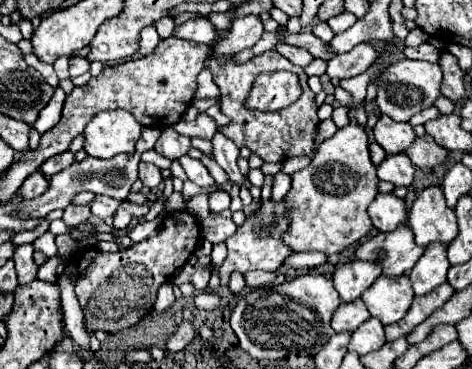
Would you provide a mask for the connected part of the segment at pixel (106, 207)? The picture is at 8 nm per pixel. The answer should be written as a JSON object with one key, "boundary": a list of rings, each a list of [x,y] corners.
{"boundary":[[[96,196],[96,200],[90,202],[90,208],[92,208],[92,214],[96,218],[104,220],[104,218],[112,218],[122,202],[124,200],[116,200],[116,198],[108,198],[108,196]]]}

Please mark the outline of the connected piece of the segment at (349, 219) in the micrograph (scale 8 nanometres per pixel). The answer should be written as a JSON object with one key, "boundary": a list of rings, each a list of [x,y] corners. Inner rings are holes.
{"boundary":[[[348,124],[318,146],[314,160],[306,168],[292,174],[292,188],[284,198],[286,206],[284,216],[290,224],[288,230],[282,234],[282,242],[290,246],[294,252],[314,250],[326,256],[342,252],[344,248],[358,242],[362,236],[366,236],[372,230],[368,204],[376,198],[376,194],[378,194],[378,176],[376,176],[376,166],[370,160],[368,136],[360,124]]]}

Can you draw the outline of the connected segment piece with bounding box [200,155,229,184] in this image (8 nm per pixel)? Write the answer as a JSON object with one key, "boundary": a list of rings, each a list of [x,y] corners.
{"boundary":[[[204,155],[200,161],[208,168],[211,176],[217,184],[222,184],[229,180],[226,172],[217,164],[217,162],[208,156]]]}

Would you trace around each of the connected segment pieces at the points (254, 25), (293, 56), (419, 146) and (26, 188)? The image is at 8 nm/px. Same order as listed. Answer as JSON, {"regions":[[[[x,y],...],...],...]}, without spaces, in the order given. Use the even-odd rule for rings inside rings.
{"regions":[[[[258,16],[238,18],[238,20],[234,20],[232,28],[212,44],[210,58],[234,56],[246,48],[252,48],[260,40],[262,32],[264,32],[264,28],[262,28],[262,22]]],[[[282,44],[282,46],[278,46],[278,52],[280,52],[284,58],[288,58],[292,64],[298,64],[298,66],[308,66],[308,64],[314,60],[314,56],[312,56],[310,52],[306,52],[304,48],[298,48],[298,46]]],[[[424,134],[424,136],[420,136],[420,138],[414,140],[412,148],[408,148],[408,156],[410,156],[410,160],[412,160],[418,168],[422,168],[422,170],[432,170],[434,166],[442,164],[442,162],[448,158],[448,150],[442,148],[442,146],[438,146],[438,144],[432,140],[432,136]]],[[[42,172],[30,174],[24,184],[20,186],[20,192],[24,192],[24,198],[36,198],[48,190],[48,178]]]]}

